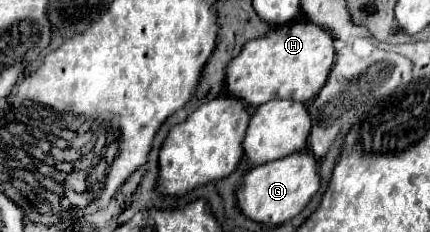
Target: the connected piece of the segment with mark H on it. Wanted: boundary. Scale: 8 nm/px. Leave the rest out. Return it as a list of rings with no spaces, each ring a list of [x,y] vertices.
[[[292,21],[268,31],[260,39],[244,45],[240,55],[228,63],[226,91],[242,99],[248,107],[258,107],[270,99],[292,99],[308,103],[324,87],[334,63],[332,35],[322,27],[308,21]]]

